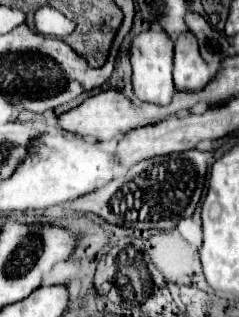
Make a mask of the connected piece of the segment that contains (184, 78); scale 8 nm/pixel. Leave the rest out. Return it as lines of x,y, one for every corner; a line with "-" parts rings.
192,32
182,34
174,44
174,84
178,92
202,90
214,78
208,64
198,54

